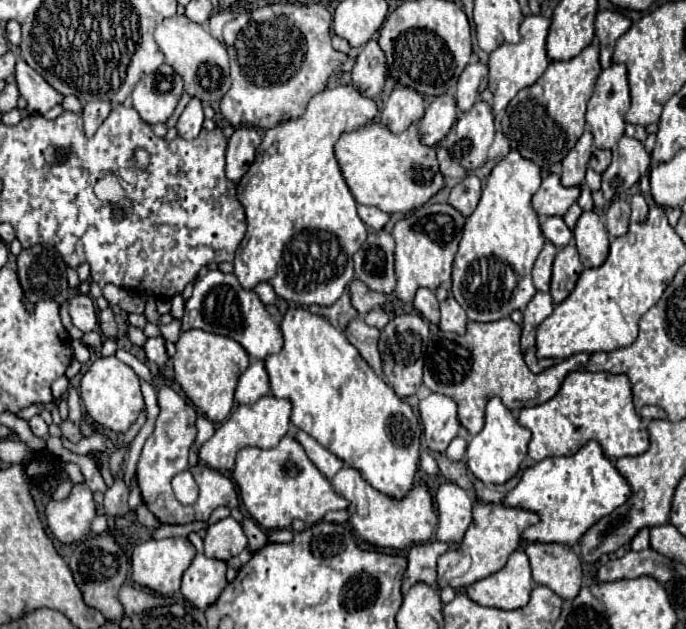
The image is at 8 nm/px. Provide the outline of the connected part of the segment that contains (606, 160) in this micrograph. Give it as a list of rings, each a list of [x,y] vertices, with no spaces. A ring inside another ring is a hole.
[[[595,150],[593,156],[591,156],[591,162],[589,166],[595,170],[595,172],[603,172],[607,170],[607,166],[611,164],[611,150]]]

